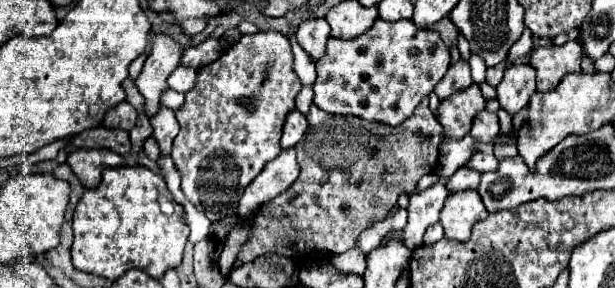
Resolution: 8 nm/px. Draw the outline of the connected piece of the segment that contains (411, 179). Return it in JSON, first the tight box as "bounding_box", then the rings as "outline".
{"bounding_box":[238,98,442,262],"outline":[[[426,98],[418,104],[414,116],[400,126],[378,124],[376,136],[374,130],[360,118],[328,114],[312,104],[306,136],[294,146],[300,176],[282,196],[262,204],[252,216],[252,234],[238,260],[252,262],[272,252],[286,256],[286,248],[290,248],[294,260],[322,250],[346,252],[364,228],[386,218],[396,206],[398,194],[412,194],[418,180],[434,172],[442,126],[436,122]]]}

